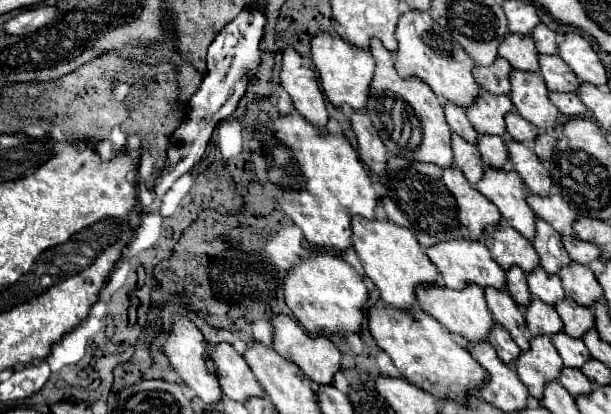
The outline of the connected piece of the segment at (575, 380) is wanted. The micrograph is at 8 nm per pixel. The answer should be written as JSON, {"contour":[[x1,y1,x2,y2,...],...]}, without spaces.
{"contour":[[564,368,562,374,560,374,560,384,570,392,572,398,578,398,582,394,590,394,592,392,592,382,580,370]]}

